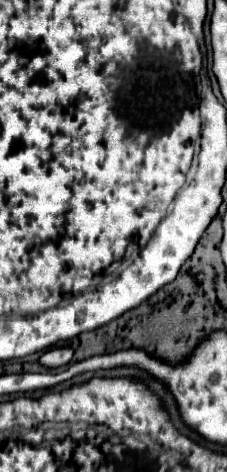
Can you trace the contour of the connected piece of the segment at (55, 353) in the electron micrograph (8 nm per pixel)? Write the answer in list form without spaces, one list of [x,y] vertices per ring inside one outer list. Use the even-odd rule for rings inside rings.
[[[58,346],[58,348],[52,348],[48,352],[44,352],[40,356],[40,364],[42,366],[48,366],[48,368],[58,368],[58,366],[64,366],[72,360],[72,346]]]

